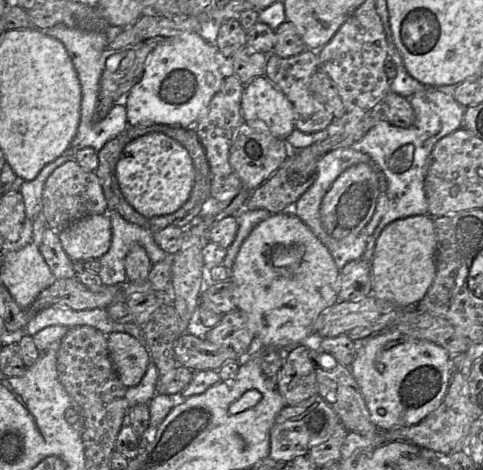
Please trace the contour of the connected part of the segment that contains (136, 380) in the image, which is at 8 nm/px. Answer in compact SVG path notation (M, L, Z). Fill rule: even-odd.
M112 332L108 350L120 381L127 387L138 385L144 377L151 356L138 339L124 332Z

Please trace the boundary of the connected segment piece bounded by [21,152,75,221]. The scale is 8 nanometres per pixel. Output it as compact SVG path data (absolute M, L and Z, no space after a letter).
M65 152L62 156L42 168L35 179L23 182L21 193L25 203L27 218L33 221L41 213L43 208L43 191L47 179L58 167L72 158L75 159L75 154L71 155L70 152Z

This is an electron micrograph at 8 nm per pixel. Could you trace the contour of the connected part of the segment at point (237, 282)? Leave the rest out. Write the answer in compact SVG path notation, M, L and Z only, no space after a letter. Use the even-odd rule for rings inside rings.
M293 211L272 214L269 218L257 224L242 243L230 269L230 280L234 285L234 297L237 309L248 316L250 329L253 331L255 338L258 338L263 345L277 347L293 347L305 341L310 341L310 343L316 342L313 337L314 322L321 312L338 302L339 276L340 270L337 268L327 247Z

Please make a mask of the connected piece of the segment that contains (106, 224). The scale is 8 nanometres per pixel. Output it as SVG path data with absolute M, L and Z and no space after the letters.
M108 214L83 217L59 232L63 249L70 259L100 259L112 242L112 226Z

